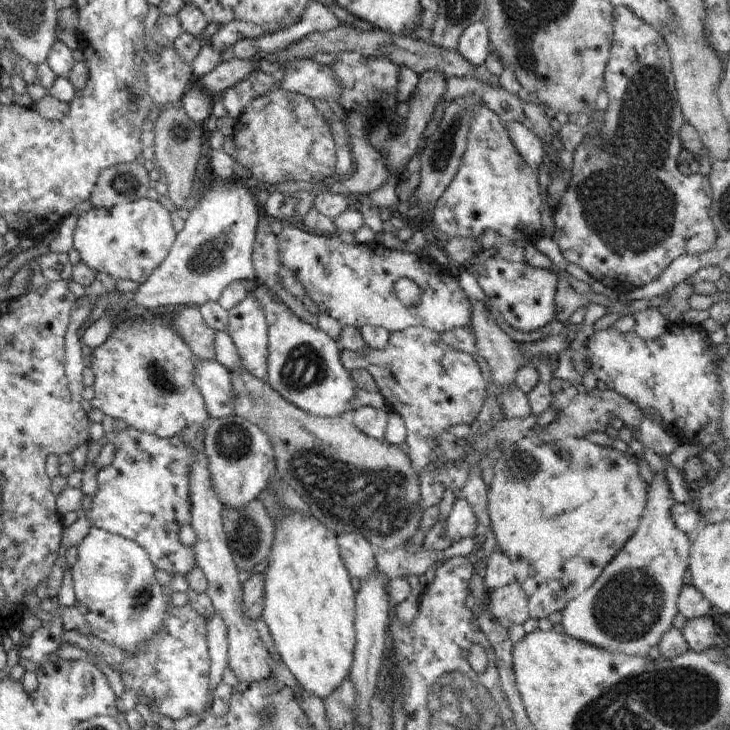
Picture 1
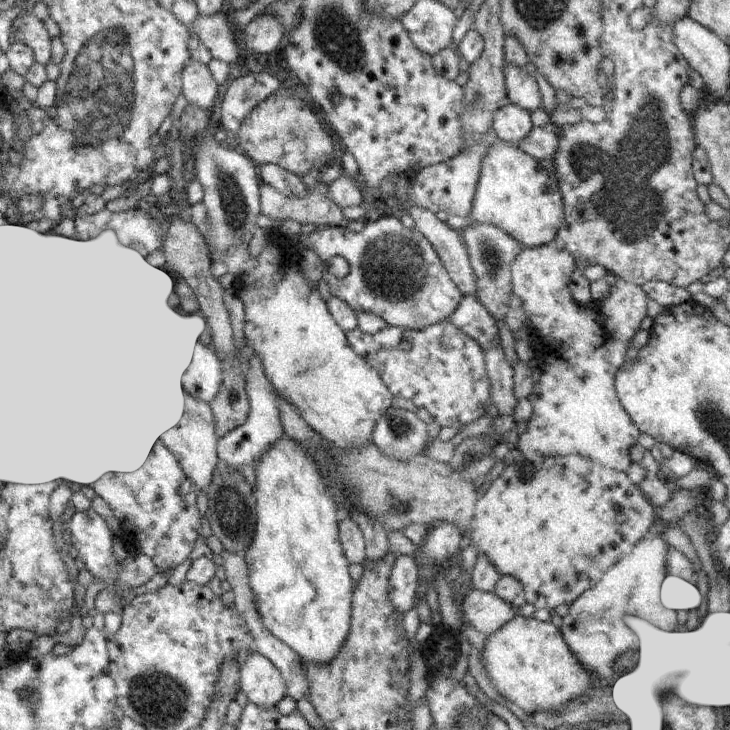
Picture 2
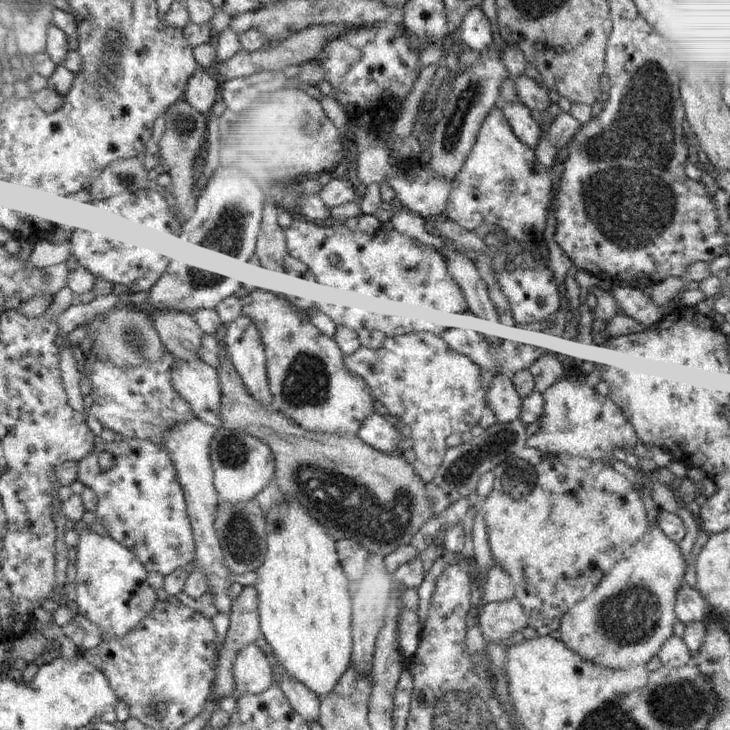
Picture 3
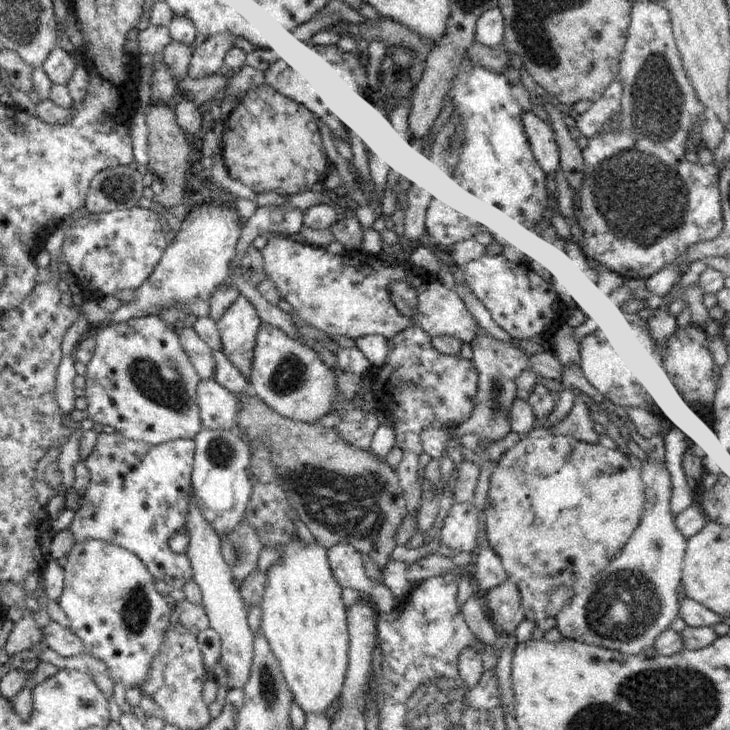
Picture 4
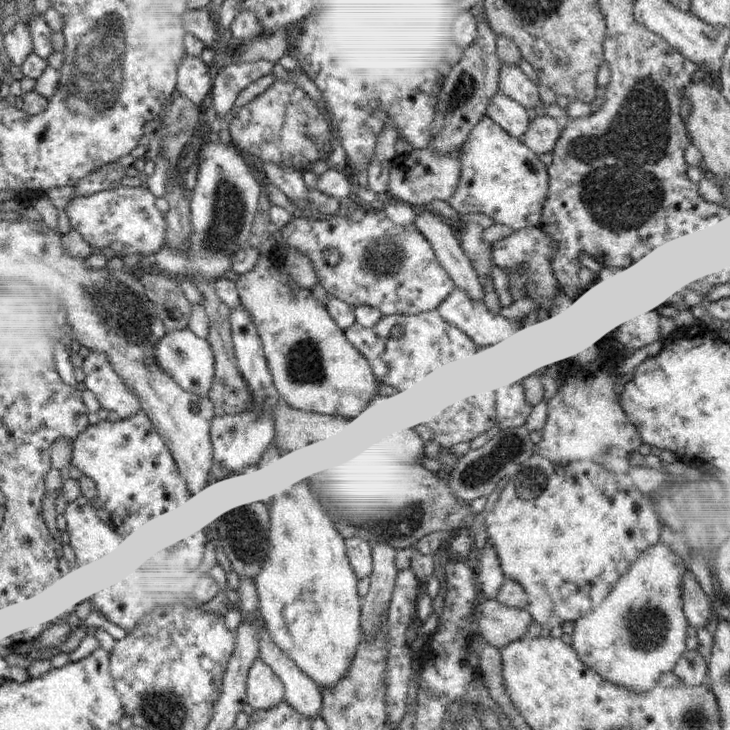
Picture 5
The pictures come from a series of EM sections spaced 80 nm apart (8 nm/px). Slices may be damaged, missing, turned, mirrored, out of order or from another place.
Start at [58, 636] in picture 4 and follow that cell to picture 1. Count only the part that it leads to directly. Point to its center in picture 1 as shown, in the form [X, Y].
[172, 671]

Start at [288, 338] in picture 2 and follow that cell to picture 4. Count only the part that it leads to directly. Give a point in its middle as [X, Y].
[293, 380]

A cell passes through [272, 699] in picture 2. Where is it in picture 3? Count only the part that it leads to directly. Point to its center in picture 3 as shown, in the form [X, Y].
[252, 673]

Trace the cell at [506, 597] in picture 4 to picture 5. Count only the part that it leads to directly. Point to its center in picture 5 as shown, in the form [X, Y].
[498, 624]

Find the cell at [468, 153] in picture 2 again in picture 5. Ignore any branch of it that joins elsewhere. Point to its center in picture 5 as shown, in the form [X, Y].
[423, 175]

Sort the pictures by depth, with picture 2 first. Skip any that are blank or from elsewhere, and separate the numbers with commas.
2, 5, 3, 1, 4

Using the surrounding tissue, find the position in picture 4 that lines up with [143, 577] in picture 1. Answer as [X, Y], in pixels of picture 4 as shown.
[136, 585]

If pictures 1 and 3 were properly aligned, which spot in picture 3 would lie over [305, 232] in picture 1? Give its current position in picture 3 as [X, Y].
[307, 225]

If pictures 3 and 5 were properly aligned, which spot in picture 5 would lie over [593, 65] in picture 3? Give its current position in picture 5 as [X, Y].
[589, 69]

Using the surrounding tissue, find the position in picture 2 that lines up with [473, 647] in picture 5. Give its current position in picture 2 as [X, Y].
[468, 638]

